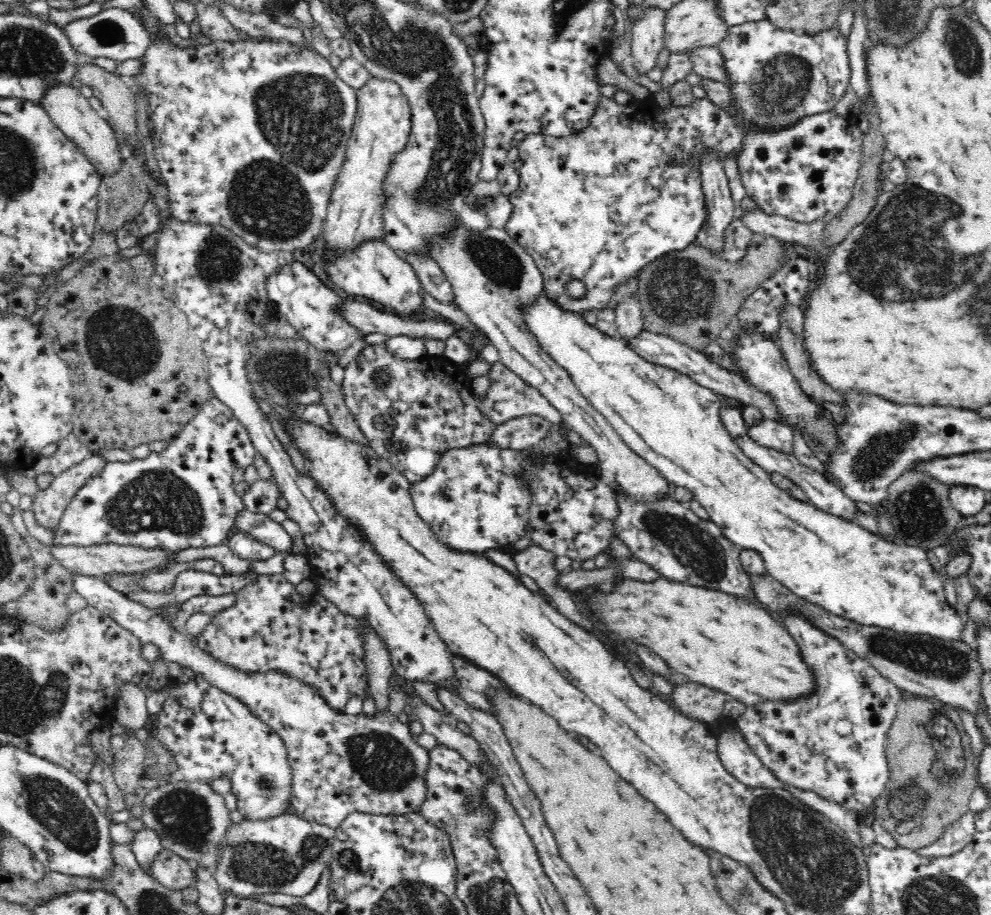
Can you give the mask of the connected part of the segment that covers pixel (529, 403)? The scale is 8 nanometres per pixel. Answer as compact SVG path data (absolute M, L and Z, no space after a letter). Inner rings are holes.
M499 360L493 363L488 379L482 385L487 389L489 395L485 403L478 403L478 406L494 423L500 425L513 417L523 416L524 414L538 414L556 423L556 426L560 428L563 426L560 412L556 411L556 408L553 408L550 403L546 402L538 392L526 385L518 375L510 371L502 361Z

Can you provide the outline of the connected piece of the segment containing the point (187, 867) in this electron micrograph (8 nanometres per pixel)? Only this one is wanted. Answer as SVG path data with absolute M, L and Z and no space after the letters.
M164 848L150 862L148 874L163 887L176 891L195 884L195 875L190 862Z

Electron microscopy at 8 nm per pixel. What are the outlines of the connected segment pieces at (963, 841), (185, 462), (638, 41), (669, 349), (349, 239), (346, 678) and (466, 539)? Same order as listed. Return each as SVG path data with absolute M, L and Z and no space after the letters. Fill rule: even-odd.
M968 812L958 821L953 822L932 844L918 851L924 856L950 856L962 850L973 838L975 833L975 813Z
M214 396L203 404L202 412L196 416L182 431L168 448L160 453L154 453L150 458L134 459L131 462L110 462L105 471L100 476L90 479L70 501L68 508L64 511L63 518L58 527L54 529L53 542L58 547L96 547L101 544L132 545L142 548L204 548L204 546L220 545L224 538L228 538L228 532L233 526L233 519L236 510L243 508L240 497L234 493L232 474L240 468L246 468L254 463L255 447L252 445L251 438L245 431L244 426L232 415L229 407L218 401Z
M650 9L642 20L639 20L633 28L632 58L635 67L644 76L652 68L658 66L658 56L664 50L664 31L661 30L664 11L662 9Z
M646 329L640 331L636 336L630 336L630 338L622 337L622 341L626 343L628 348L638 354L639 357L642 357L648 362L686 374L692 381L704 385L705 388L711 389L714 393L724 396L724 398L736 399L736 401L744 403L745 406L753 405L754 407L758 407L758 409L762 411L763 418L772 420L781 424L781 426L794 427L792 417L788 417L788 414L784 413L784 409L780 409L778 404L776 404L773 398L767 393L760 391L760 389L754 385L750 385L744 376L737 375L732 371L719 367L703 353L690 348L687 344L667 334L656 333Z
M372 76L355 95L356 116L347 154L334 184L324 224L325 239L334 245L354 245L369 237L384 238L387 231L384 207L391 168L396 155L405 150L413 125L410 103L397 82Z
M267 573L255 575L253 580L250 580L248 584L244 584L242 588L236 589L233 592L233 602L228 608L214 613L211 621L207 624L204 631L195 638L194 643L201 651L208 653L212 658L216 659L217 663L225 667L234 668L238 672L248 673L249 675L266 675L272 672L278 672L281 675L288 676L290 679L296 679L296 682L308 686L309 690L312 690L313 694L316 694L317 698L320 698L324 706L328 706L329 710L336 711L336 714L344 714L344 708L346 708L346 704L348 704L348 700L351 698L356 697L364 702L370 697L371 677L370 673L368 673L367 661L368 634L369 632L366 630L364 624L361 624L360 621L356 621L354 617L340 612L338 607L326 600L318 590L314 593L302 595L296 590L296 584L292 584L291 581L284 576L284 573Z
M492 439L465 448L454 448L442 454L432 474L413 484L415 505L420 517L435 526L439 539L452 548L468 553L508 551L508 547L522 538L528 537L532 528L532 507L538 502L540 472L548 462L537 448L503 448Z

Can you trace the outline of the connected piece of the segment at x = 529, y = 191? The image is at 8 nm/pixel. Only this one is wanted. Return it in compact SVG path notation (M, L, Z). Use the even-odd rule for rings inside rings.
M650 96L643 101L633 99L628 105L620 105L616 101L604 97L602 104L599 106L598 115L591 122L590 127L586 127L584 132L572 138L554 139L546 135L526 135L525 139L519 143L519 158L522 160L522 166L518 170L519 188L509 196L509 202L512 203L512 214L505 224L505 231L518 244L527 248L535 260L537 267L543 273L544 288L543 294L550 305L560 308L570 315L584 316L586 312L604 310L611 306L611 300L615 298L616 291L627 283L630 279L636 278L639 272L650 264L653 260L663 254L686 248L693 240L696 240L705 226L707 216L707 207L705 206L705 196L701 190L699 181L698 164L697 170L689 163L693 157L696 162L700 155L702 146L711 146L717 153L726 157L729 153L736 156L740 152L740 131L736 130L736 123L720 110L720 107L710 102L710 99L696 99L691 107L684 109L682 107L673 107L662 110L656 103L655 99ZM571 278L581 278L588 286L588 294L582 300L570 300L564 293L564 286Z

